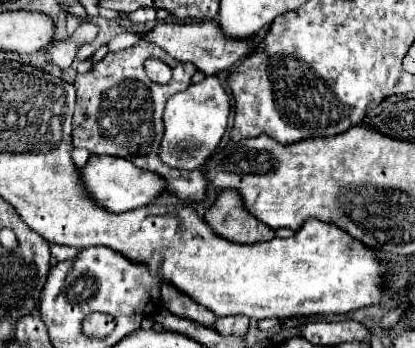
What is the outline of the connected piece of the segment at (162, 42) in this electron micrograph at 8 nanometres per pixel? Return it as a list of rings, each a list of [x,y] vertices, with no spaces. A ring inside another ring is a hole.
[[[201,21],[201,23],[159,23],[151,31],[141,33],[139,37],[143,41],[147,41],[147,43],[153,43],[153,45],[161,47],[165,53],[169,53],[169,57],[173,57],[177,61],[193,63],[205,75],[217,75],[221,71],[227,71],[229,67],[233,67],[237,63],[239,57],[249,55],[257,47],[251,39],[245,39],[245,41],[231,41],[231,39],[227,39],[221,33],[221,29],[219,29],[219,25],[215,21]]]

